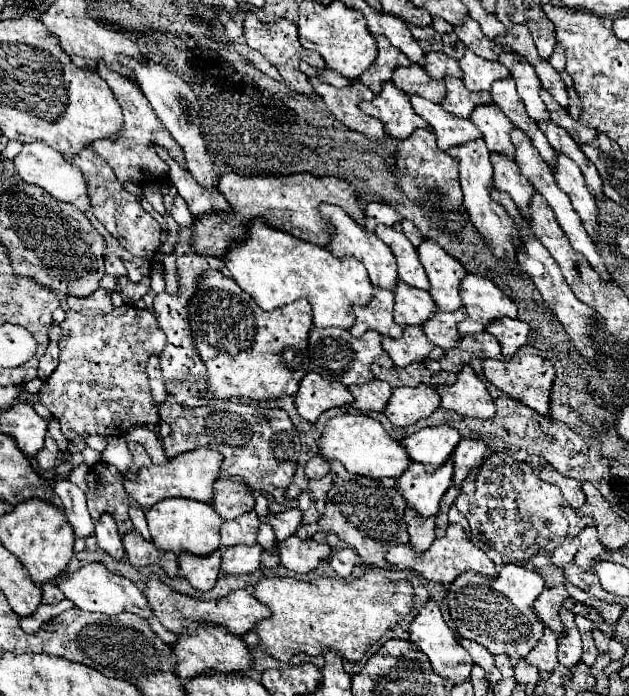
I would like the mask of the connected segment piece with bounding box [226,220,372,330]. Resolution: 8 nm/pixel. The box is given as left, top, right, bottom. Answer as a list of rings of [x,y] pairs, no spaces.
[[[254,220],[244,242],[230,246],[226,252],[226,268],[244,292],[264,310],[274,310],[306,298],[314,310],[314,326],[346,328],[354,326],[352,306],[366,306],[372,300],[372,284],[366,268],[354,260],[338,260],[326,248],[298,240],[286,232],[266,228],[262,220]]]

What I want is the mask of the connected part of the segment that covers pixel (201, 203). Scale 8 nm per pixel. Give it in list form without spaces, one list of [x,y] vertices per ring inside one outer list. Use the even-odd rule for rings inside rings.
[[[158,148],[158,154],[162,160],[170,166],[170,182],[176,186],[178,196],[182,196],[190,208],[190,214],[194,218],[208,214],[208,212],[230,212],[230,204],[220,194],[210,194],[206,188],[202,188],[188,170],[180,168],[164,148]]]

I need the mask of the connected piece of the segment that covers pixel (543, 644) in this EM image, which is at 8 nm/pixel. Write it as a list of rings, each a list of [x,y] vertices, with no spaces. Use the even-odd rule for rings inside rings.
[[[546,628],[544,636],[540,638],[540,642],[536,644],[534,652],[530,652],[530,656],[526,656],[526,662],[536,666],[540,672],[540,680],[550,678],[550,674],[556,670],[558,666],[558,638]]]

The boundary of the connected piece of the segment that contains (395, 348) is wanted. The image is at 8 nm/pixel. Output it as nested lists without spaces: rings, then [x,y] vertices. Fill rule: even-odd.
[[[404,328],[404,336],[398,340],[382,338],[382,348],[390,354],[396,366],[404,368],[412,362],[424,360],[440,360],[446,356],[446,350],[434,346],[422,328]]]

